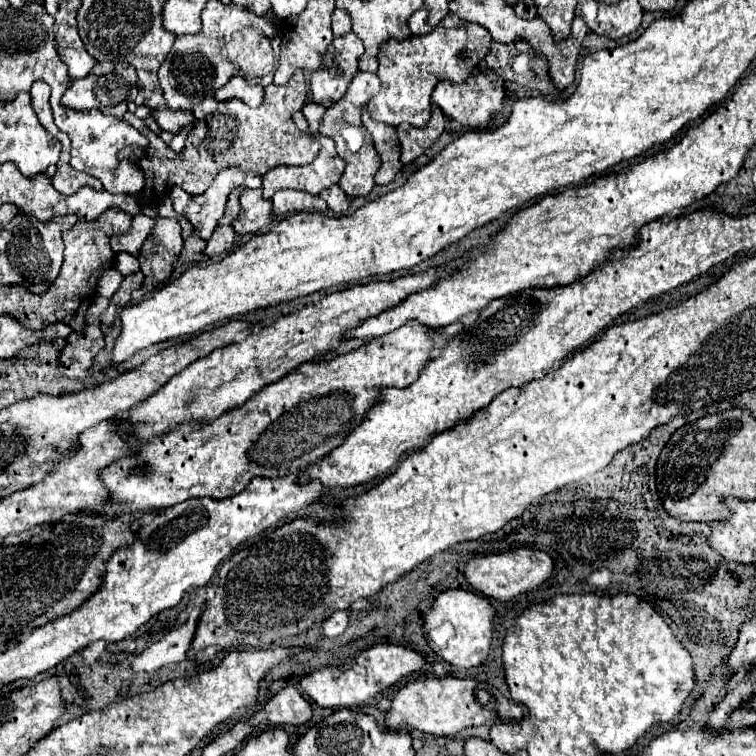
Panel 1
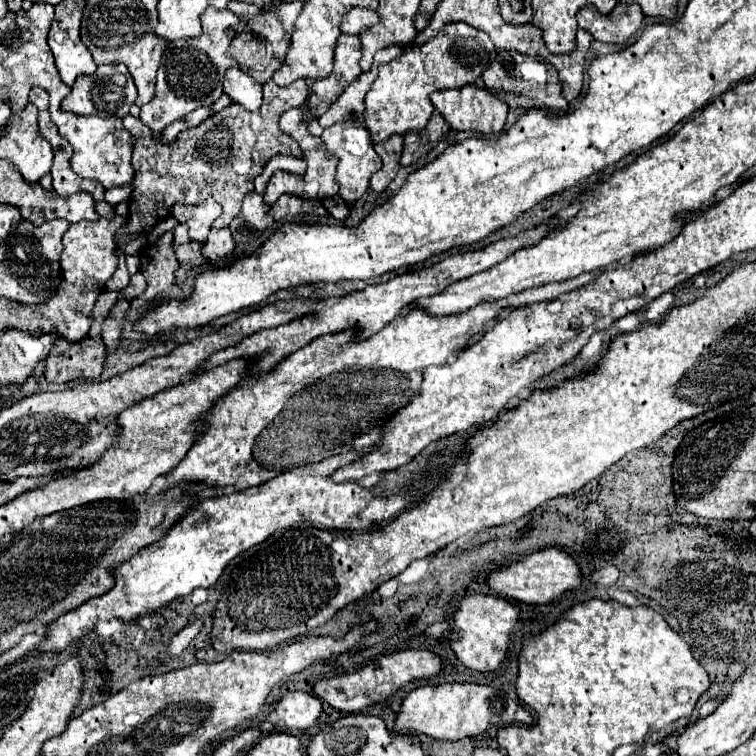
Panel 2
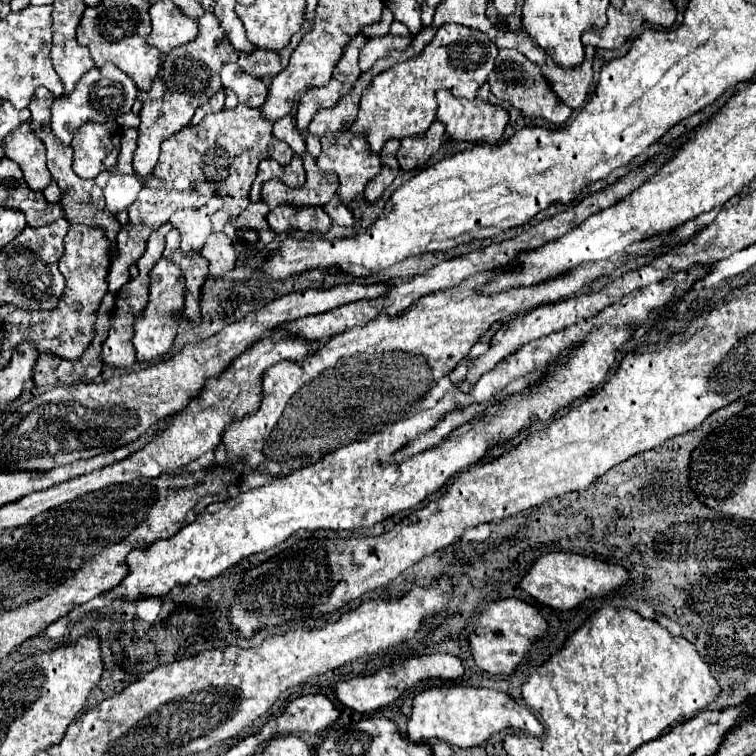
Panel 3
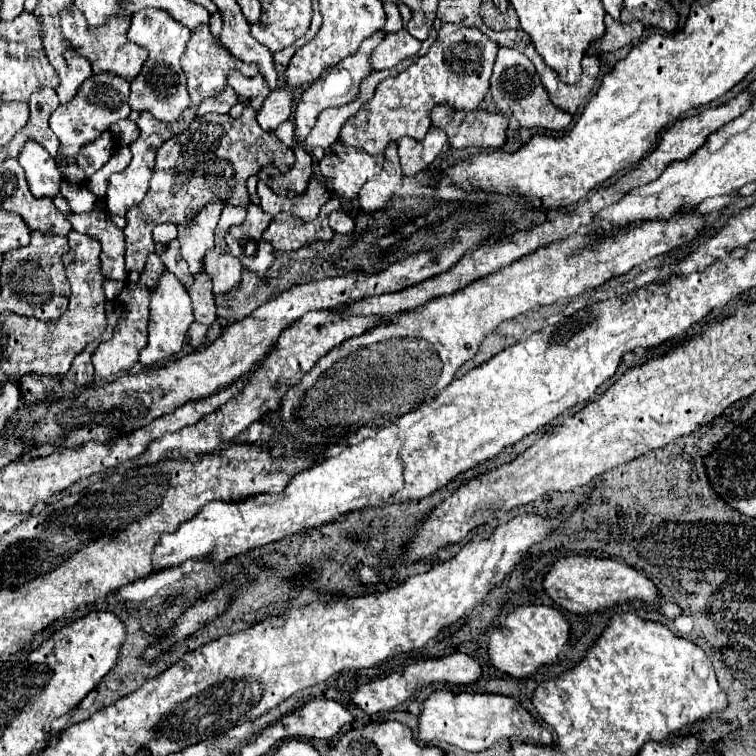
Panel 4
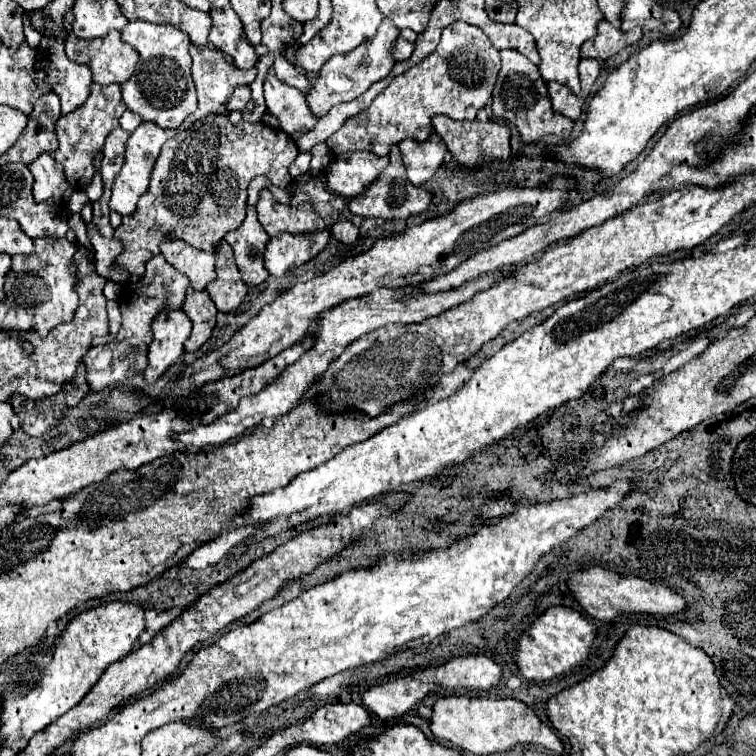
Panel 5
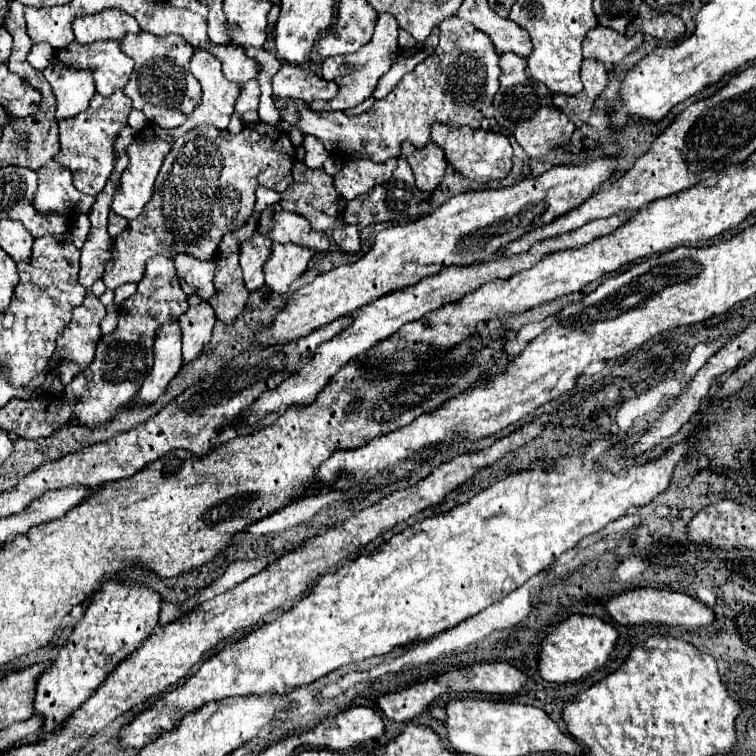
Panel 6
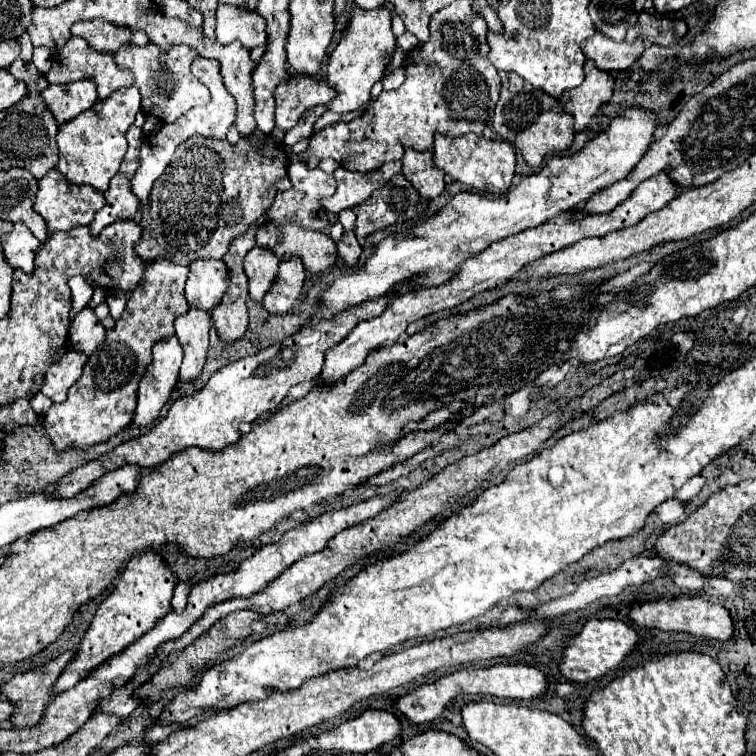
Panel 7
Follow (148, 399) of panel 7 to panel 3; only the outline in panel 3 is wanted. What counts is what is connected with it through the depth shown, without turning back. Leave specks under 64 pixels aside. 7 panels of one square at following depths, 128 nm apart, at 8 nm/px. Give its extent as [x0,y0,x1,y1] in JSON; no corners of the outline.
[132,258,184,362]

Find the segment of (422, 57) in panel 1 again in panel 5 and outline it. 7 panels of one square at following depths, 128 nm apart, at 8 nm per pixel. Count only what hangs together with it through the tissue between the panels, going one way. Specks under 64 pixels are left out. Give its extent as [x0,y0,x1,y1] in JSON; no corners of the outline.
[326,22,500,156]

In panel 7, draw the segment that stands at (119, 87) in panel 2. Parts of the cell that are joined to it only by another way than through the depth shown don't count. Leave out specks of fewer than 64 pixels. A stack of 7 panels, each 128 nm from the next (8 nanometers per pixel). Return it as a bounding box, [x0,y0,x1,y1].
[56,86,140,192]

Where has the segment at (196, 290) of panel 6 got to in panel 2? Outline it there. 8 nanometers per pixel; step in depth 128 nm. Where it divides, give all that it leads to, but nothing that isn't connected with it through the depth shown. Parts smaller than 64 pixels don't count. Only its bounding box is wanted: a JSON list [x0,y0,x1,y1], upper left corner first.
[172,196,222,242]

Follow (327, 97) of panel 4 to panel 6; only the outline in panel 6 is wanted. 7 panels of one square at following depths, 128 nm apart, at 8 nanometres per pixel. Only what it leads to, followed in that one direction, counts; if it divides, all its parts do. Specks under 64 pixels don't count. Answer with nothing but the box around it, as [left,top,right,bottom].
[312,14,398,110]

